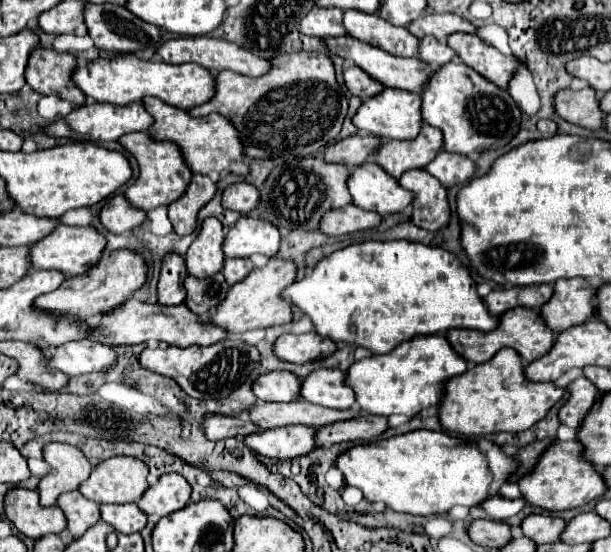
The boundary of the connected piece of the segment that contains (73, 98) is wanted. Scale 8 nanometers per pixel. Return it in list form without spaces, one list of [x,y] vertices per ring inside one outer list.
[[[37,48],[29,58],[25,80],[41,96],[55,94],[81,106],[87,102],[87,96],[77,86],[71,86],[71,76],[75,68],[77,58],[73,54],[59,54],[55,50]]]

